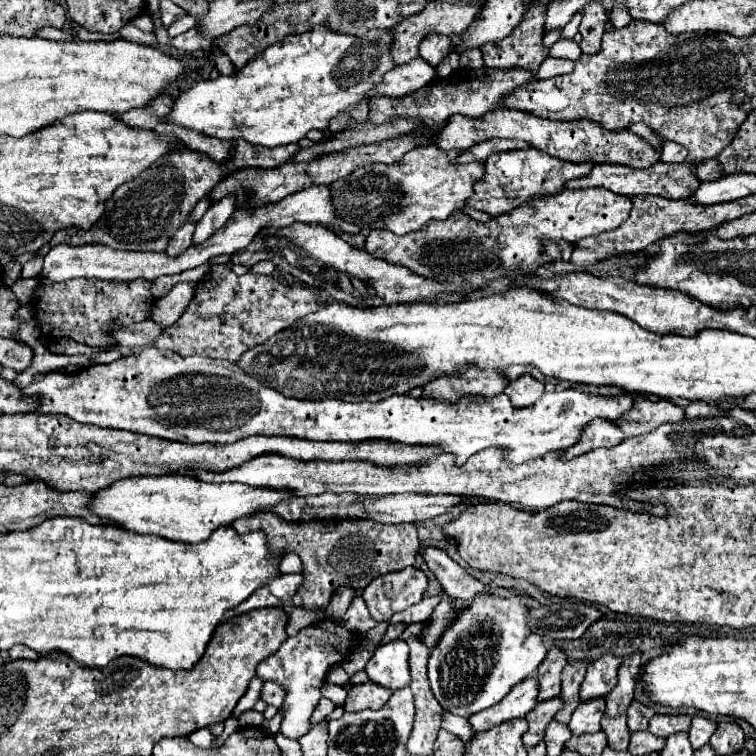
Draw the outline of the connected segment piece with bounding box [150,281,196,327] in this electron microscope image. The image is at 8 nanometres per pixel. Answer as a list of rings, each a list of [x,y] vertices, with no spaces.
[[[182,281],[178,285],[174,285],[172,291],[166,297],[154,301],[150,319],[154,323],[158,323],[160,327],[162,325],[164,327],[174,325],[180,319],[180,315],[184,313],[184,309],[186,309],[188,301],[192,299],[194,291],[196,291],[196,283],[192,283],[192,281]]]

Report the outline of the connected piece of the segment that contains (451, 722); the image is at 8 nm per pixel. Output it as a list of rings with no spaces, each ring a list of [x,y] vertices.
[[[444,711],[444,721],[442,721],[442,729],[458,735],[462,741],[470,741],[474,737],[474,731],[468,727],[468,721],[458,717],[458,715],[452,715],[448,711]]]

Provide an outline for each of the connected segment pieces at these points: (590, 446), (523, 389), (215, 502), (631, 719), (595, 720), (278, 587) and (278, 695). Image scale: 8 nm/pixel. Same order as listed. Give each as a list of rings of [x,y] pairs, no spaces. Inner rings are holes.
[[[594,419],[588,423],[588,427],[584,427],[582,437],[568,449],[564,449],[558,459],[560,461],[570,461],[582,453],[600,449],[600,447],[614,447],[624,439],[622,431],[618,431],[618,427],[612,425],[612,421],[608,419]]]
[[[522,375],[516,381],[512,381],[506,387],[504,393],[510,397],[510,401],[512,401],[514,407],[522,409],[522,407],[530,407],[532,403],[536,403],[542,397],[544,383],[538,381],[538,379],[534,379],[532,375]]]
[[[140,475],[120,479],[114,487],[96,491],[90,501],[90,511],[100,519],[106,519],[102,525],[140,535],[158,535],[170,541],[202,543],[216,527],[228,527],[234,519],[274,505],[290,495],[290,491],[256,489],[242,483],[202,483],[200,479],[186,479],[184,475]]]
[[[632,701],[628,711],[626,711],[626,717],[628,717],[628,731],[630,733],[636,733],[636,731],[644,731],[648,729],[648,721],[652,717],[652,709],[648,709],[646,705],[638,703],[638,701]]]
[[[604,699],[580,703],[580,707],[572,713],[572,719],[570,719],[568,727],[574,735],[598,733],[602,715],[604,715]]]
[[[302,575],[278,577],[274,579],[274,583],[270,583],[270,591],[284,603],[288,603],[298,593],[300,587],[302,587]]]
[[[264,683],[262,693],[260,693],[260,699],[266,705],[274,705],[276,709],[280,709],[282,699],[284,699],[284,691],[282,691],[282,687],[278,687],[278,683]]]

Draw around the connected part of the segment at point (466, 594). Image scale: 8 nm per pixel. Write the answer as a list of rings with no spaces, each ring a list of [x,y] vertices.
[[[428,547],[422,551],[422,559],[430,567],[430,571],[436,575],[436,579],[440,581],[442,589],[448,593],[450,599],[470,601],[480,593],[492,593],[478,579],[468,575],[458,563],[454,563],[442,549]]]

